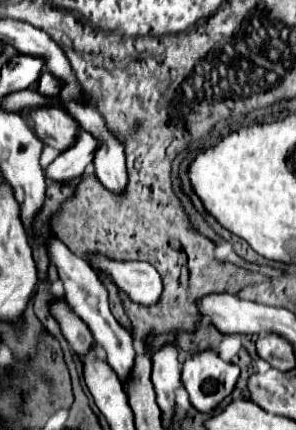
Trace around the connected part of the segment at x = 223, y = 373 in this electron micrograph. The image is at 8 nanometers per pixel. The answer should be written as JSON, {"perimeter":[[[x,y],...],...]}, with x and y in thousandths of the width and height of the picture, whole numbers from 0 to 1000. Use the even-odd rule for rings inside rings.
{"perimeter":[[[713,809],[652,823],[618,842],[611,888],[639,912],[659,953],[713,958],[767,926],[807,879],[807,851],[753,842]]]}

